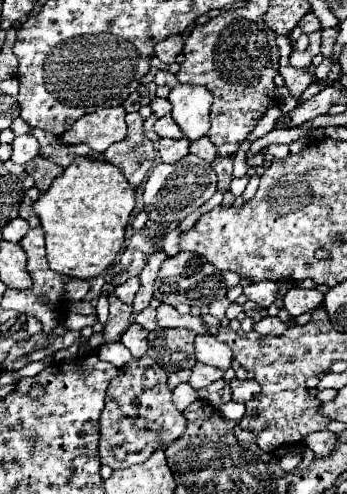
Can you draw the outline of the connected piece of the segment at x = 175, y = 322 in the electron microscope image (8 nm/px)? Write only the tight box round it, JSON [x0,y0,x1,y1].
[157,304,207,334]

